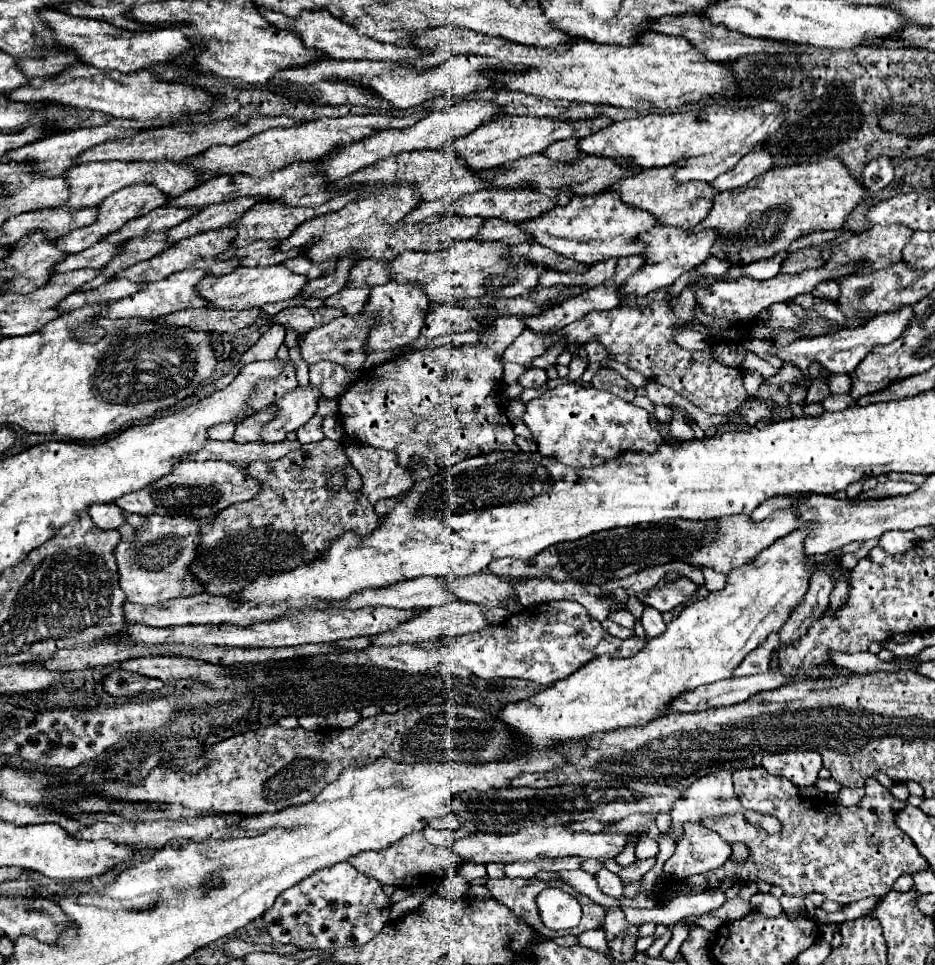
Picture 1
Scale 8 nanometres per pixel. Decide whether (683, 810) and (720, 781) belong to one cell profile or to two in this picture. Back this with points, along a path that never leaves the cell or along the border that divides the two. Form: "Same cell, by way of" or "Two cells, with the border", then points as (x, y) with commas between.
Same cell, by way of (702, 799)

